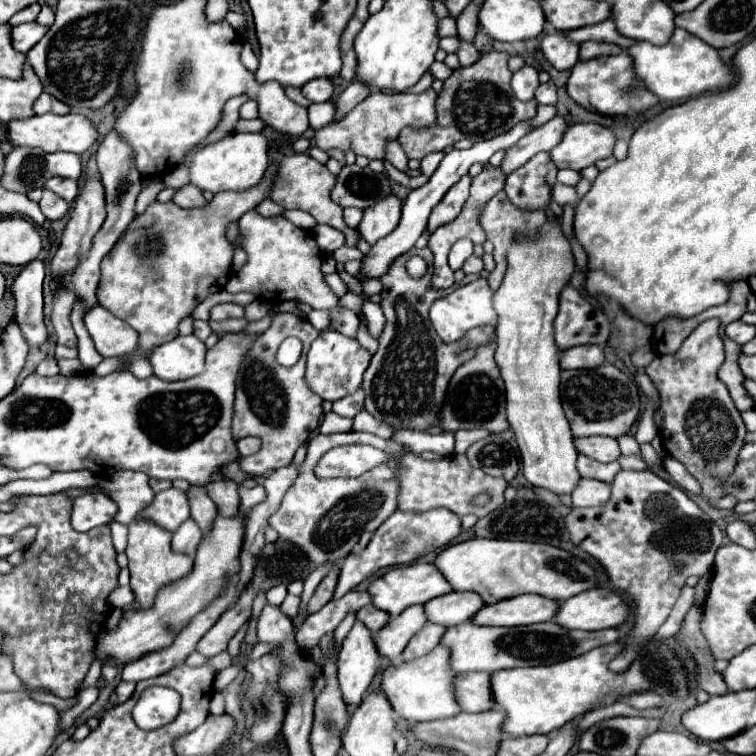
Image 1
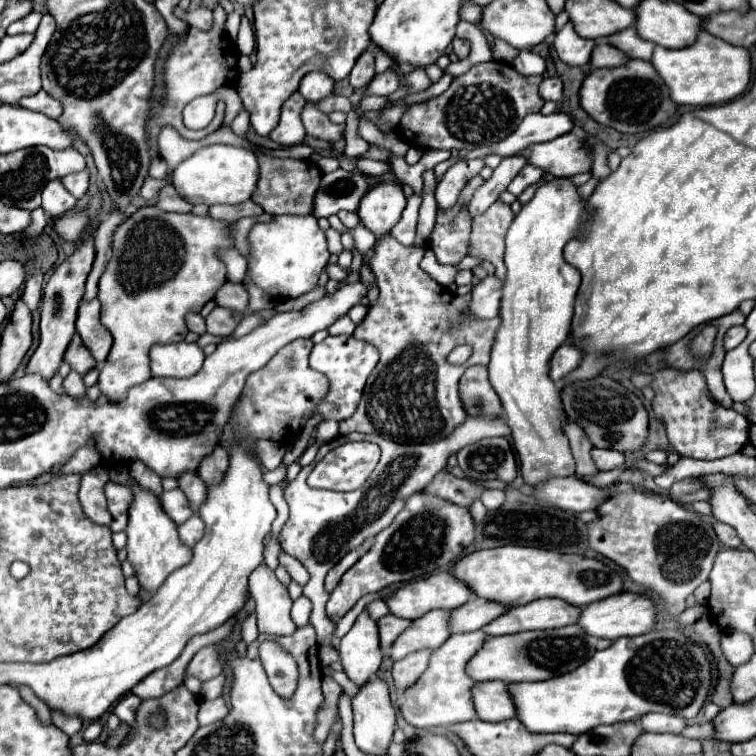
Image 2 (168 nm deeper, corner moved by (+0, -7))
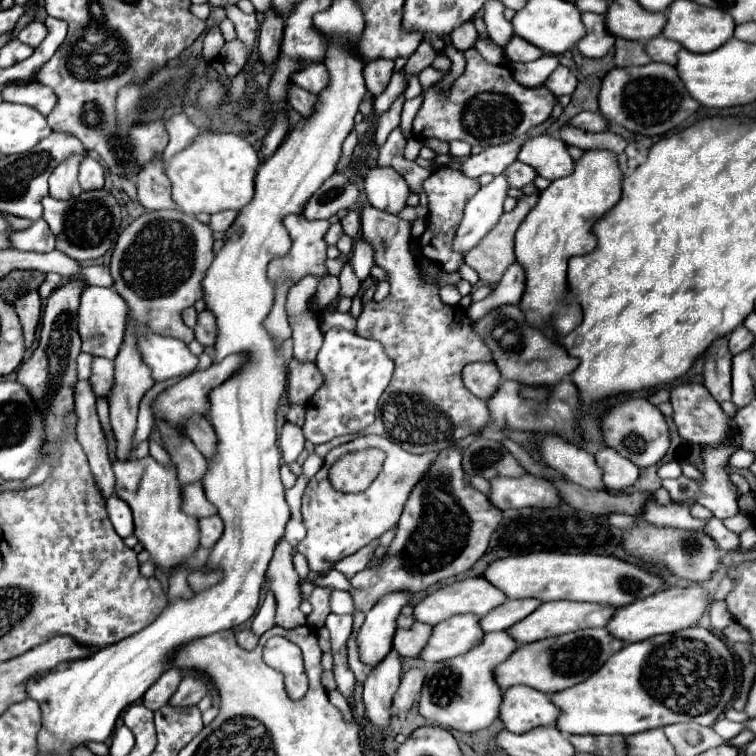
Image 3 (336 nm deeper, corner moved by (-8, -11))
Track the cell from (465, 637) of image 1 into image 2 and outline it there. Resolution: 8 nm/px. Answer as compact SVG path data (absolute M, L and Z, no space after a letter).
M577 624L553 630L529 630L505 636L487 636L477 654L467 662L467 676L475 682L503 680L503 682L537 682L567 674L587 662L597 650L603 650L611 640L601 640L585 634Z

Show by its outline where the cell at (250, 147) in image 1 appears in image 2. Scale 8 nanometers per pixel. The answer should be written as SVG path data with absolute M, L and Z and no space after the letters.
M211 144L199 148L193 156L181 162L171 174L173 186L177 192L191 200L191 204L241 204L251 198L257 188L259 180L259 164L251 150L241 146L225 146L225 144Z

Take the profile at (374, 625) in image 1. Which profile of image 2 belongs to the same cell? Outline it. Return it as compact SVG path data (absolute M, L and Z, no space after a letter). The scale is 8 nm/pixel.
M383 616L377 620L377 626L379 626L379 640L381 640L381 648L389 648L393 644L393 640L409 626L411 622L409 620L403 620L403 618L397 618L397 616Z

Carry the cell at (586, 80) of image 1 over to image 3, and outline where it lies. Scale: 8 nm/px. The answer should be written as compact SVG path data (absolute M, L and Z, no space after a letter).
M651 62L647 66L627 66L613 68L601 84L599 92L599 112L607 116L609 122L621 124L627 130L645 136L665 134L677 128L683 120L699 110L699 102L691 98L683 82L679 80L677 68L671 64Z

